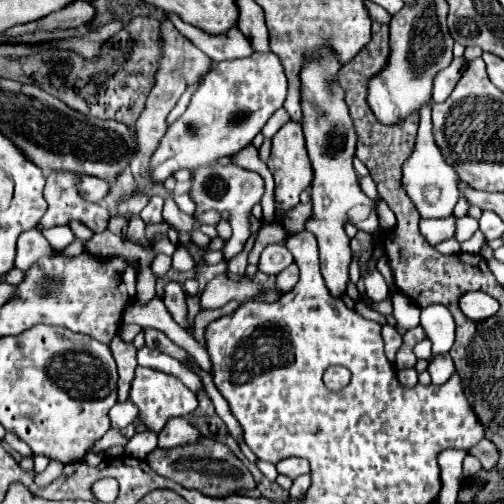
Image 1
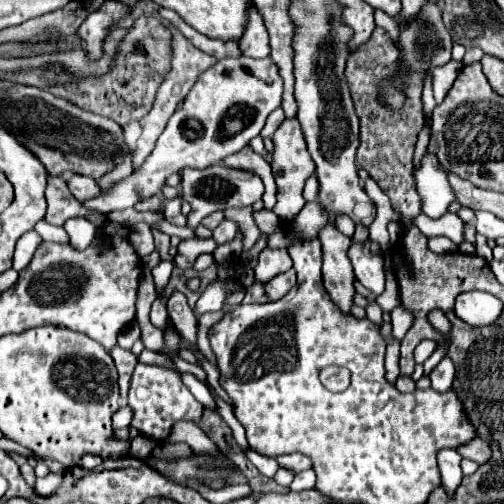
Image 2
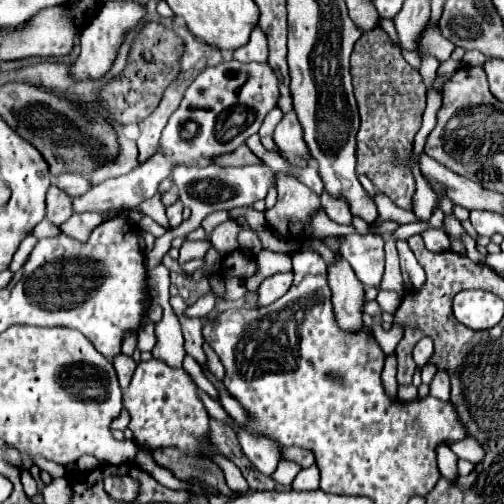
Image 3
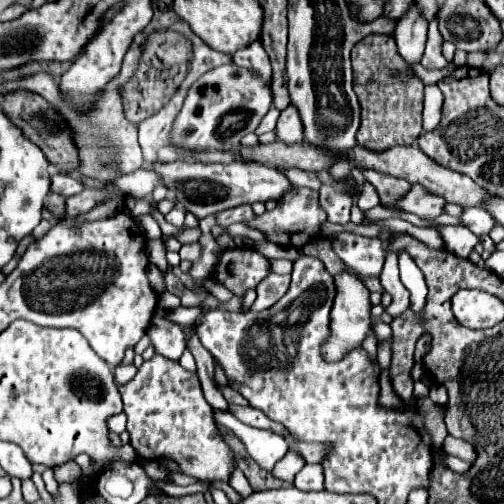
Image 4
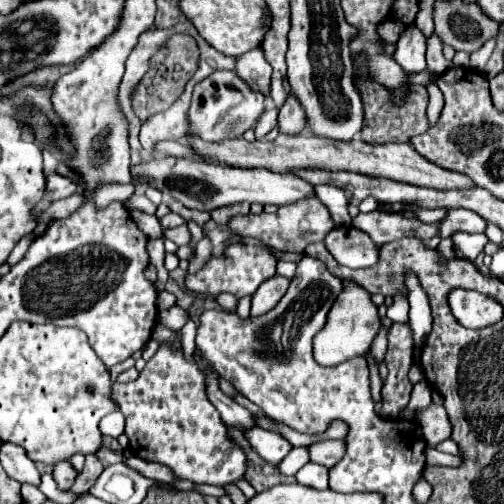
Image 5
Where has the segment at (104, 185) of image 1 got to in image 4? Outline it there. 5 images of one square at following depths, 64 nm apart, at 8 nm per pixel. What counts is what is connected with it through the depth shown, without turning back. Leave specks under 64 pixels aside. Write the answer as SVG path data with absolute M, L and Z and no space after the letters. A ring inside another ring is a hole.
M54 174L52 176L52 190L60 192L62 196L74 196L84 190L84 184L78 178L72 178L70 174Z

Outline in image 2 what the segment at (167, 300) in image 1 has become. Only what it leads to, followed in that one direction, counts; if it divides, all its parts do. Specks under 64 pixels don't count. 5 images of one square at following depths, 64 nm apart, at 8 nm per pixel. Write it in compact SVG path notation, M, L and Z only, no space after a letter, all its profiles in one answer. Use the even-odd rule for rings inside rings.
M174 292L168 300L168 314L172 324L180 330L180 334L190 342L196 344L196 316L192 312L192 308L186 302L186 296L182 292Z

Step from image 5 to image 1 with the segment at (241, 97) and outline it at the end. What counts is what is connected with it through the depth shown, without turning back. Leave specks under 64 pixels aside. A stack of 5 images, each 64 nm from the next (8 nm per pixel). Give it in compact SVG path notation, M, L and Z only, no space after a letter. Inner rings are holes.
M254 52L252 56L242 58L242 60L218 62L216 68L204 76L200 88L196 90L196 94L190 100L188 110L168 128L158 150L154 152L152 164L150 164L152 178L164 182L170 174L174 174L180 168L194 170L200 166L214 164L222 156L232 156L232 154L240 152L264 128L268 118L278 108L282 108L282 104L286 100L286 92L288 92L288 78L284 74L284 66L282 66L280 58L274 52Z

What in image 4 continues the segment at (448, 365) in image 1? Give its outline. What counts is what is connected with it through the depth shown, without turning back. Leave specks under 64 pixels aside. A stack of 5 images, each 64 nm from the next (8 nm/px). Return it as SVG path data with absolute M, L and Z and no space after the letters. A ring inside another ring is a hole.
M434 382L434 384L430 386L430 398L432 398L432 400L438 404L438 406L446 406L448 392L446 392L444 384L438 384L438 382Z

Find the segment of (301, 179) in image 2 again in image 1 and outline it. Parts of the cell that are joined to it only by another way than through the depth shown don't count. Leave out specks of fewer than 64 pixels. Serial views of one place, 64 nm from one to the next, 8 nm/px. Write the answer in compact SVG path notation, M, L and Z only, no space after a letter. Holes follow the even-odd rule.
M290 120L284 124L276 136L272 138L272 154L268 158L268 168L274 176L276 182L276 200L280 202L282 208L292 208L300 202L300 192L310 186L312 182L312 168L308 164L308 154L304 152L304 134L302 126Z

